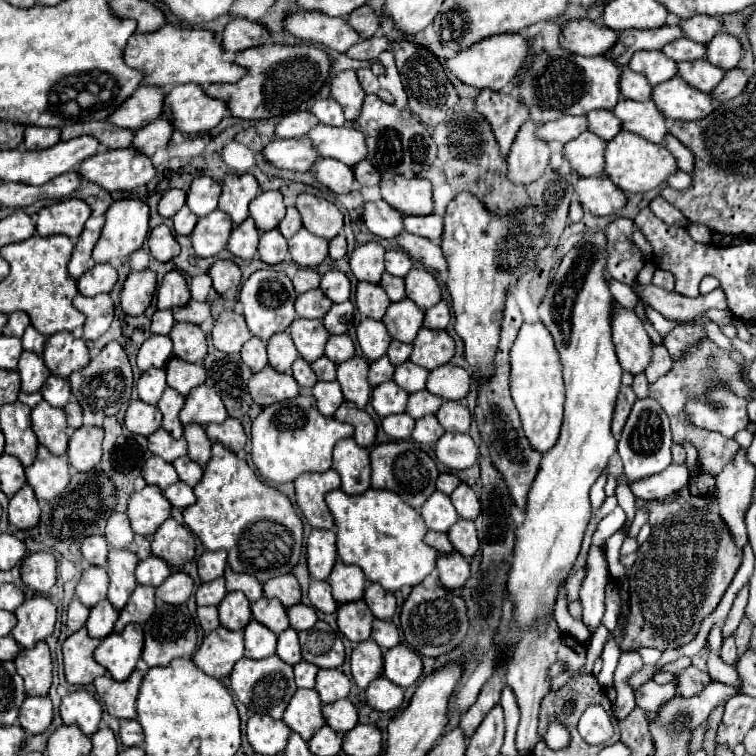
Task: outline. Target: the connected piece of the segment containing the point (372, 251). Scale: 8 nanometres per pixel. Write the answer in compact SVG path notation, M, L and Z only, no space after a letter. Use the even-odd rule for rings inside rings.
M368 242L358 246L350 254L350 268L358 280L378 284L384 272L384 248L378 242Z

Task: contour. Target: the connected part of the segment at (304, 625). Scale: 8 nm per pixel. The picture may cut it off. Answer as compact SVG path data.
M300 602L288 608L288 620L290 620L290 626L300 632L300 630L310 630L316 624L318 616L312 606L306 606Z

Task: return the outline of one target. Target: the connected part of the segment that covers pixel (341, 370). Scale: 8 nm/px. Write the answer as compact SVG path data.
M358 356L346 360L346 362L342 362L342 364L338 366L338 382L340 382L340 386L342 386L344 398L346 398L348 402L354 402L358 408L364 408L364 406L368 404L368 400L370 400L370 384L368 384L368 380L366 380L366 376L368 376L368 366L370 366L368 360L366 360L366 358L358 358Z

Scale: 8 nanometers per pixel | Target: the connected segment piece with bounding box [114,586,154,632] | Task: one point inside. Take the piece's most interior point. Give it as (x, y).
(141, 604)

